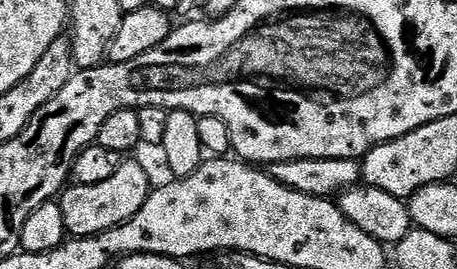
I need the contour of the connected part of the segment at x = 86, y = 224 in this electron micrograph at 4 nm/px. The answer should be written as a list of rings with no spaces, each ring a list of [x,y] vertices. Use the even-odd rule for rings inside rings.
[[[125,161],[113,173],[113,177],[101,181],[97,185],[71,185],[62,192],[58,200],[61,205],[61,213],[65,213],[65,225],[67,234],[71,237],[82,237],[84,235],[100,235],[102,231],[113,229],[141,209],[145,201],[151,196],[153,182],[147,176],[147,171],[139,163]]]

